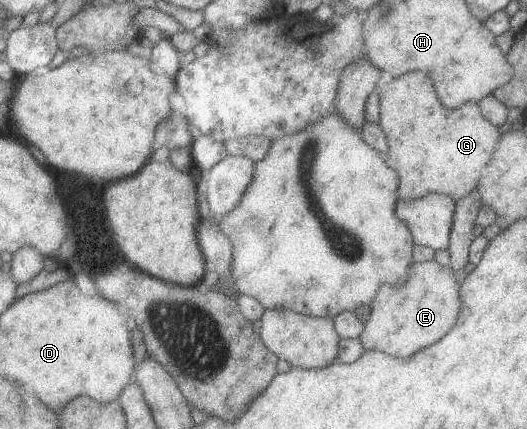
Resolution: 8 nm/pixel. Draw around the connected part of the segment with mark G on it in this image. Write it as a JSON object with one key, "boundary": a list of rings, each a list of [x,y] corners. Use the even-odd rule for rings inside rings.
{"boundary":[[[409,71],[409,73],[405,73],[405,75],[401,75],[401,77],[395,77],[395,79],[391,79],[389,81],[389,89],[387,91],[379,91],[380,99],[380,123],[379,125],[383,127],[383,131],[385,135],[387,135],[389,151],[386,157],[387,165],[394,169],[397,172],[397,175],[400,179],[400,184],[397,190],[398,197],[404,200],[414,200],[417,198],[422,198],[424,195],[437,192],[438,194],[447,194],[450,195],[455,201],[469,195],[473,190],[478,186],[478,181],[483,177],[486,169],[488,167],[488,163],[491,161],[493,155],[493,145],[497,147],[497,143],[500,140],[499,128],[492,123],[489,123],[483,115],[481,115],[481,109],[479,109],[479,105],[475,105],[475,103],[465,103],[463,107],[459,107],[459,109],[455,109],[455,111],[449,111],[447,107],[443,107],[441,105],[441,101],[439,101],[439,97],[437,97],[437,93],[435,93],[435,87],[433,87],[433,83],[431,83],[431,79],[425,75],[425,73],[421,73],[421,71]]]}

